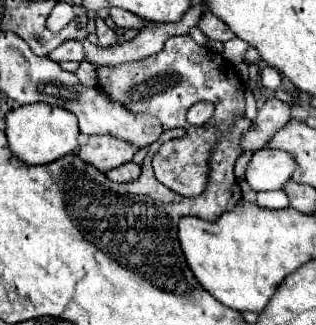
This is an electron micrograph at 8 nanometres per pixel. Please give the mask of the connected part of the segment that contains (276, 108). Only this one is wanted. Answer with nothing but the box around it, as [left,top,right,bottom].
[244,98,292,150]

